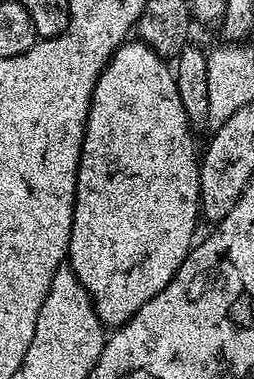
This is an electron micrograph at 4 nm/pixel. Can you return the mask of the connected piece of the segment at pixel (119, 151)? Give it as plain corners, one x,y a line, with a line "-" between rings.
127,42
114,51
114,57
106,63
106,68
94,87
90,99
90,109
86,119
86,133
82,139
82,153
78,159
78,181
74,191
74,217
72,218
72,234
70,235
70,251
68,253
68,267
76,274
80,286
92,298
96,314
101,318
107,329
113,330
126,324
144,306
144,302
152,302
168,282
180,270
184,258
190,253
195,243
194,231
200,225
200,182
198,169
200,167
199,149
194,149
195,129
190,123
188,114
184,114
184,106
180,102
180,94
176,90
174,73
171,65
163,57
158,56
147,44
141,42

